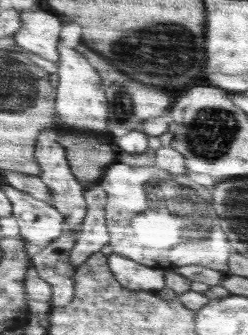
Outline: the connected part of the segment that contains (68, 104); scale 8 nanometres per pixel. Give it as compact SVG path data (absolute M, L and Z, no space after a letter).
M62 40L57 49L59 59L56 73L59 75L59 83L56 87L57 103L55 103L55 111L61 119L60 125L65 125L65 127L56 127L56 129L105 133L109 106L106 88L102 84L98 71L90 63L87 63L86 57L79 55L74 49L64 46Z

